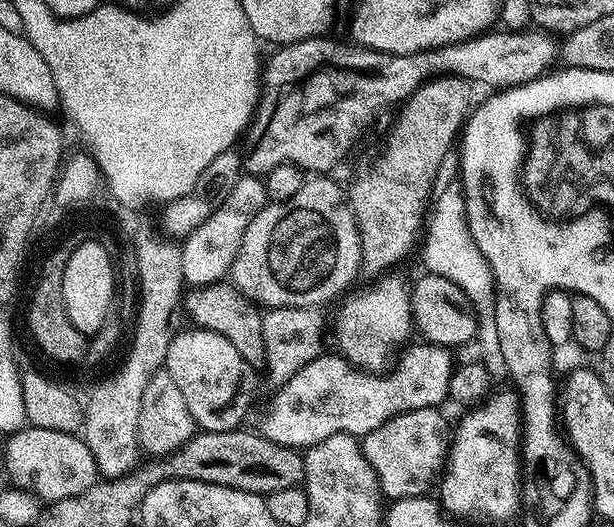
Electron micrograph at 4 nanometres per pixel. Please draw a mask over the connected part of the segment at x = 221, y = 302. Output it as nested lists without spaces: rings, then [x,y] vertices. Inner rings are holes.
[[[227,281],[210,283],[208,287],[198,287],[186,292],[185,295],[185,315],[190,322],[197,327],[203,327],[206,331],[221,333],[229,341],[233,341],[233,346],[237,348],[237,353],[247,362],[248,368],[266,368],[267,364],[267,342],[263,332],[263,317],[260,308],[256,306],[247,296],[239,294],[239,288]]]

